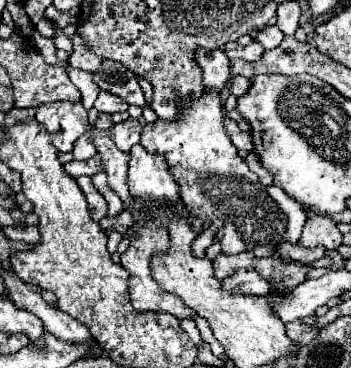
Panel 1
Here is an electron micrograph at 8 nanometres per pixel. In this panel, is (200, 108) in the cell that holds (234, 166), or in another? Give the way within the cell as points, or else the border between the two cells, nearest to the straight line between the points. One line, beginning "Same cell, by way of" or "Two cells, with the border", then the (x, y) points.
Same cell, by way of (210, 139)

